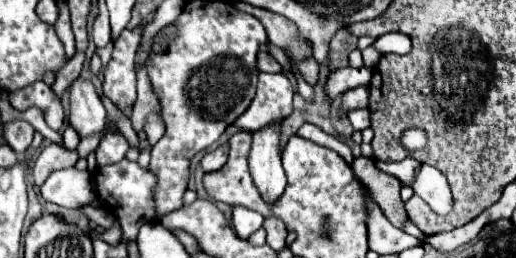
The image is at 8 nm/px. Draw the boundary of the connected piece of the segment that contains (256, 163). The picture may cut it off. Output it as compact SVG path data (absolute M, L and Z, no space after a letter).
M275 120L275 122L263 126L261 130L255 130L253 146L251 146L251 152L249 152L249 160L251 160L249 172L253 174L253 182L259 188L261 196L269 202L273 202L273 198L279 198L281 192L287 186L287 178L285 178L285 172L283 172L283 166L281 166L281 152L279 152L281 126L283 126L283 120Z

